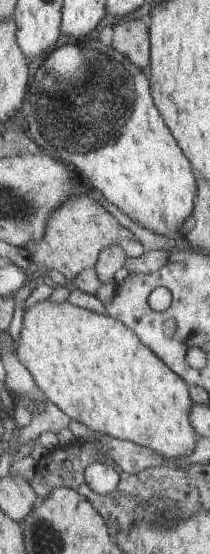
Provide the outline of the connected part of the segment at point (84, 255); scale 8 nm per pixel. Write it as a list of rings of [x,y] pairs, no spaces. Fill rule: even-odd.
[[[87,192],[71,196],[55,214],[53,214],[45,238],[41,242],[29,242],[26,249],[33,254],[33,260],[41,264],[45,270],[57,270],[69,282],[85,272],[96,270],[101,252],[109,246],[121,246],[128,258],[141,257],[145,254],[143,244],[135,238],[135,234],[125,228],[121,216],[115,210],[106,210]]]

